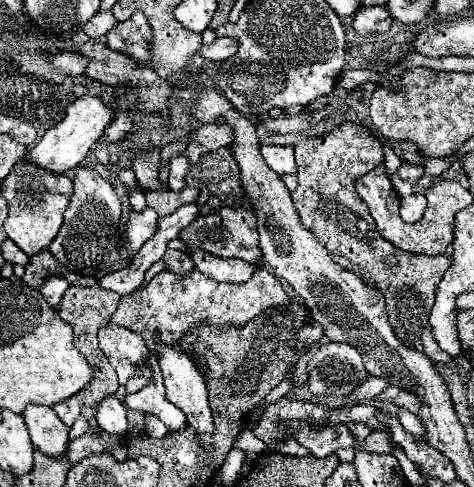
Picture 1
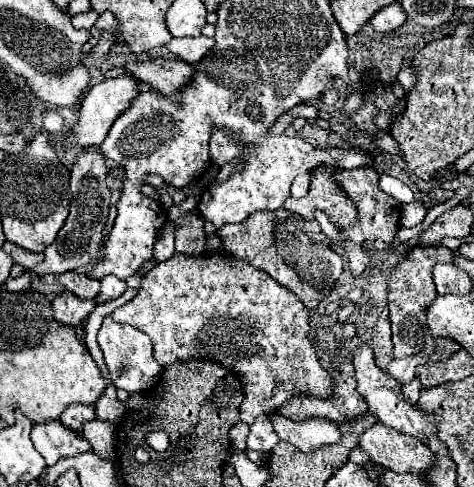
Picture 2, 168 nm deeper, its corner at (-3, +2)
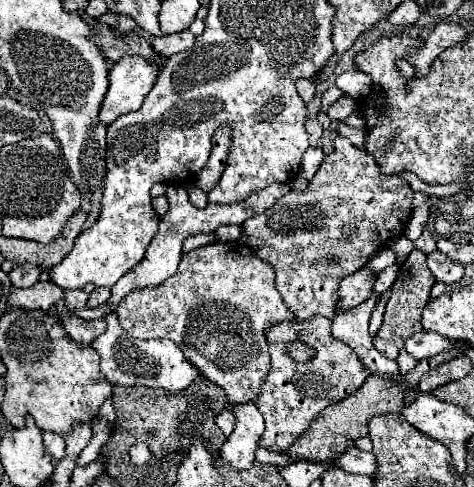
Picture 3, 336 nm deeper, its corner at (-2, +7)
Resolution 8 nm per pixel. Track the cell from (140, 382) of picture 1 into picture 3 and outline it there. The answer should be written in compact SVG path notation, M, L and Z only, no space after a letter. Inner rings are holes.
M109 398L103 403L99 414L93 420L91 422L91 440L77 459L77 466L79 467L85 466L95 460L101 451L101 447L111 436L113 424L115 422L113 398Z

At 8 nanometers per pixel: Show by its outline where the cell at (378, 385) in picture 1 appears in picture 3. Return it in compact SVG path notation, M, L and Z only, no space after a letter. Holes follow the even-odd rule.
M417 332L415 336L411 336L405 342L405 350L415 358L415 360L423 360L423 358L431 358L439 352L445 352L449 346L449 340L439 336L437 332Z

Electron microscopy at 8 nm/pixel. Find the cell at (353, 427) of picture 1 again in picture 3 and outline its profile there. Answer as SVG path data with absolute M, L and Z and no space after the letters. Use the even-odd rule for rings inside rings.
M313 316L307 322L273 324L271 328L267 328L267 342L271 354L271 370L267 374L267 380L261 384L259 396L255 400L259 412L265 418L265 432L259 440L259 448L281 454L287 452L287 448L303 432L307 432L309 424L319 416L323 408L357 392L369 372L367 368L363 368L363 362L353 348L331 336L331 320L325 316Z

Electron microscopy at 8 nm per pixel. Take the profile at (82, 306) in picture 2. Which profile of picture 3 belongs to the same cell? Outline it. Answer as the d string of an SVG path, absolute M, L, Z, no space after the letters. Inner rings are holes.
M61 300L57 303L59 308L59 316L61 316L61 322L63 322L63 328L65 332L77 342L77 344L87 344L91 346L91 342L105 330L105 320L81 320L77 318L75 314L67 312L65 310L65 303Z

